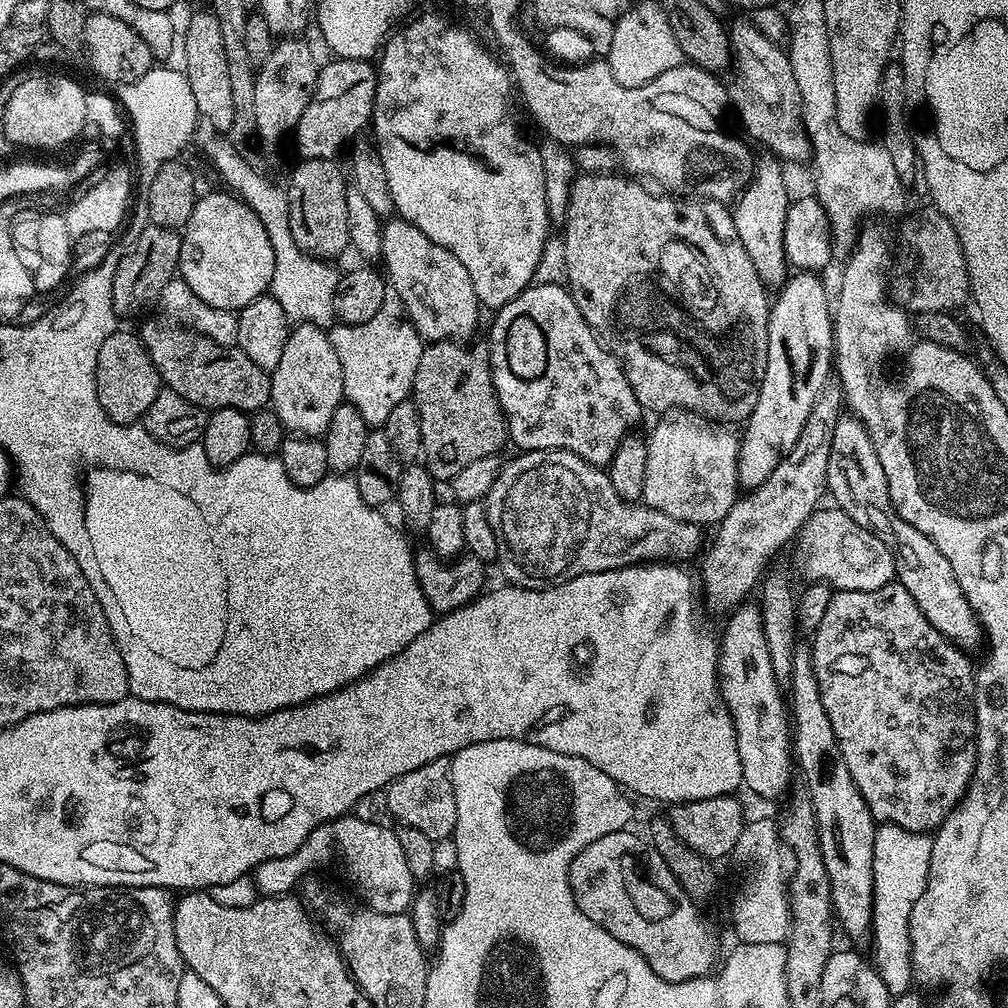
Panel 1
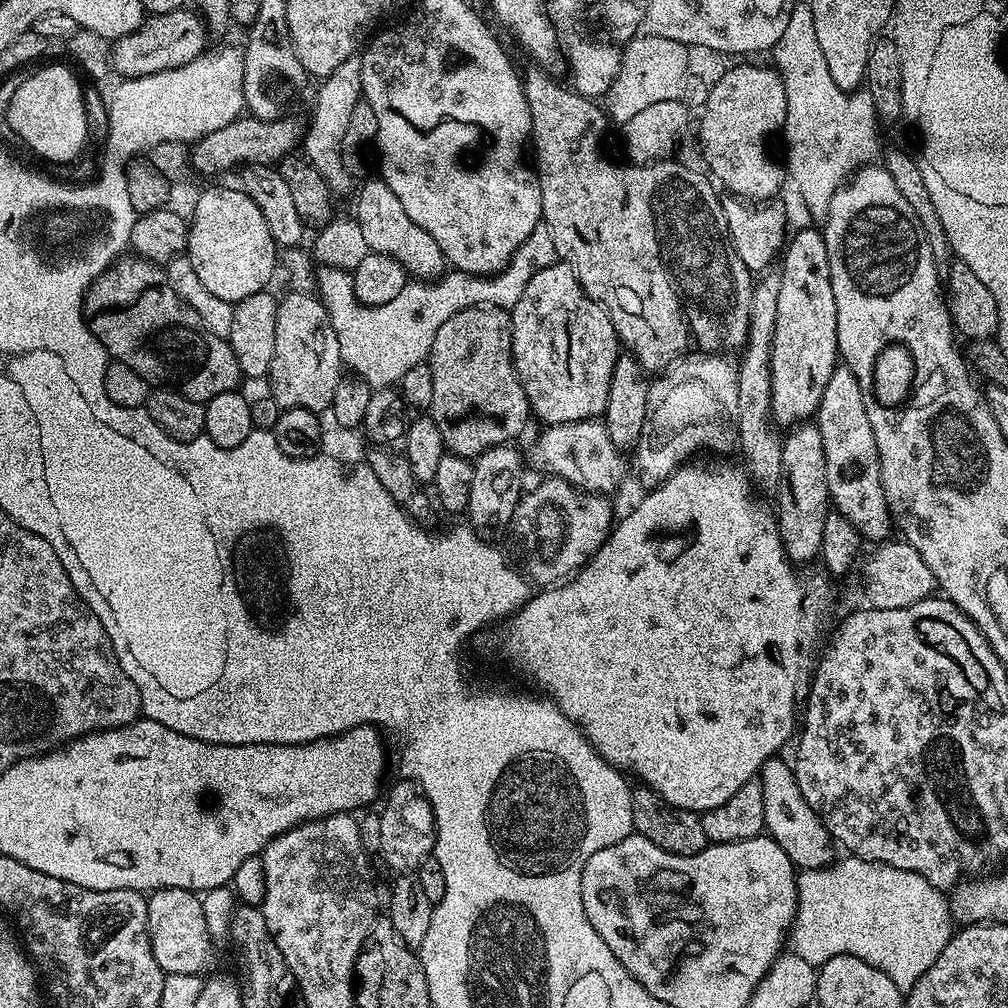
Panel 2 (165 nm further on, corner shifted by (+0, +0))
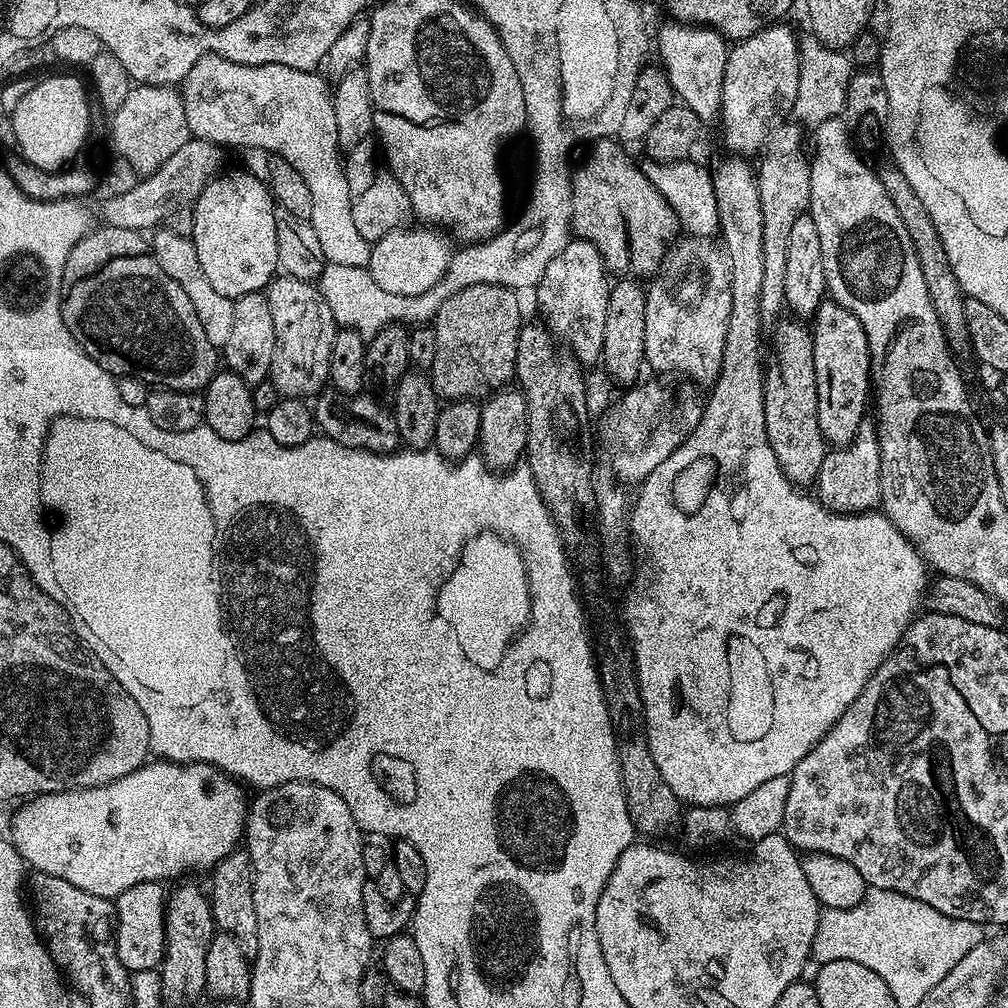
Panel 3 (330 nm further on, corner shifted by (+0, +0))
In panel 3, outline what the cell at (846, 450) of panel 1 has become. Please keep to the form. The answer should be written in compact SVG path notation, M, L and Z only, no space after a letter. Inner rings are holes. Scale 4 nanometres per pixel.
M831 298L821 300L810 324L818 386L818 426L829 445L848 444L858 434L858 426L865 423L864 407L870 404L872 359L866 330L857 316Z

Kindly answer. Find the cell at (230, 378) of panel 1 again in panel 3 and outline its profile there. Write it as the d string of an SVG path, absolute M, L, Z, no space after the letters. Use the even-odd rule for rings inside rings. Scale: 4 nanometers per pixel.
M129 228L89 230L70 250L64 267L64 291L60 301L66 330L86 350L98 366L114 377L137 376L150 386L169 388L175 392L200 392L207 388L218 371L218 349L210 346L210 338L202 331L202 322L194 314L194 305L186 290L158 266L151 251L146 250L141 233Z

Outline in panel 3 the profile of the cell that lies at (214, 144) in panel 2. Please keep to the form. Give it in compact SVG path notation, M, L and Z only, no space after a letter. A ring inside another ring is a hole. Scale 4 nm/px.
M190 138L186 146L182 146L182 150L178 150L162 166L158 166L158 170L137 179L134 190L108 196L104 204L103 223L109 228L129 228L138 233L143 233L144 228L152 230L163 225L172 211L195 205L202 190L206 190L208 183L219 176L225 167L224 152L225 149L219 144Z

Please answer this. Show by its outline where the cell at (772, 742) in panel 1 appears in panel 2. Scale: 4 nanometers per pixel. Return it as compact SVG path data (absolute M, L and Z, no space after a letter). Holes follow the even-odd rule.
M773 758L764 762L758 773L762 786L762 798L766 802L766 818L764 826L767 835L772 837L790 858L790 862L797 869L826 868L833 863L832 848L834 841L832 835L826 830L822 818L810 810L810 802L802 798L802 790L798 790L796 774L791 763L781 758Z

